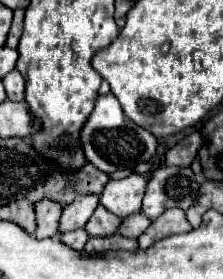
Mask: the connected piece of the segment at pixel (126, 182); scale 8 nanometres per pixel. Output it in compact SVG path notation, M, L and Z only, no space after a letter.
M129 174L123 180L109 180L103 194L101 204L117 214L117 216L129 216L133 212L141 210L141 200L145 194L145 178L139 174Z

